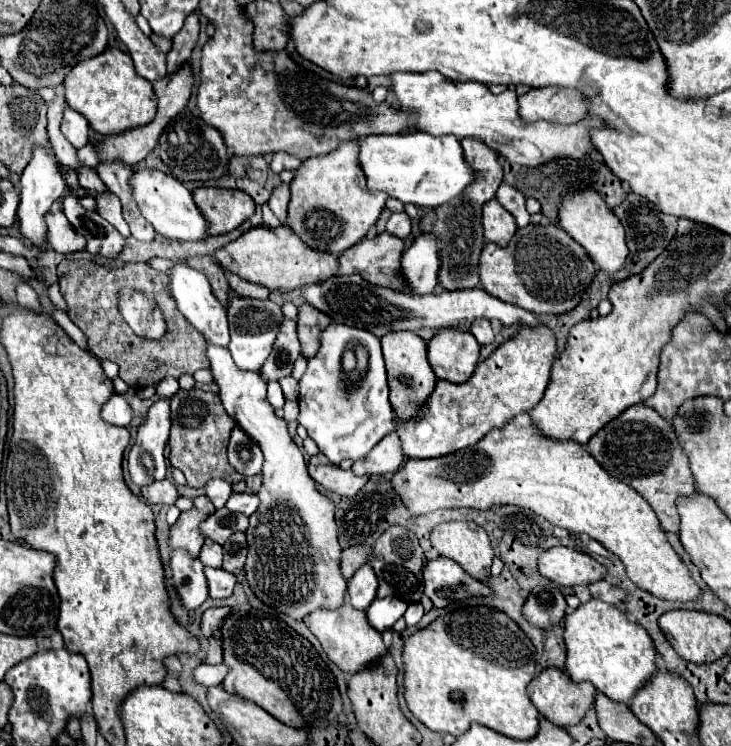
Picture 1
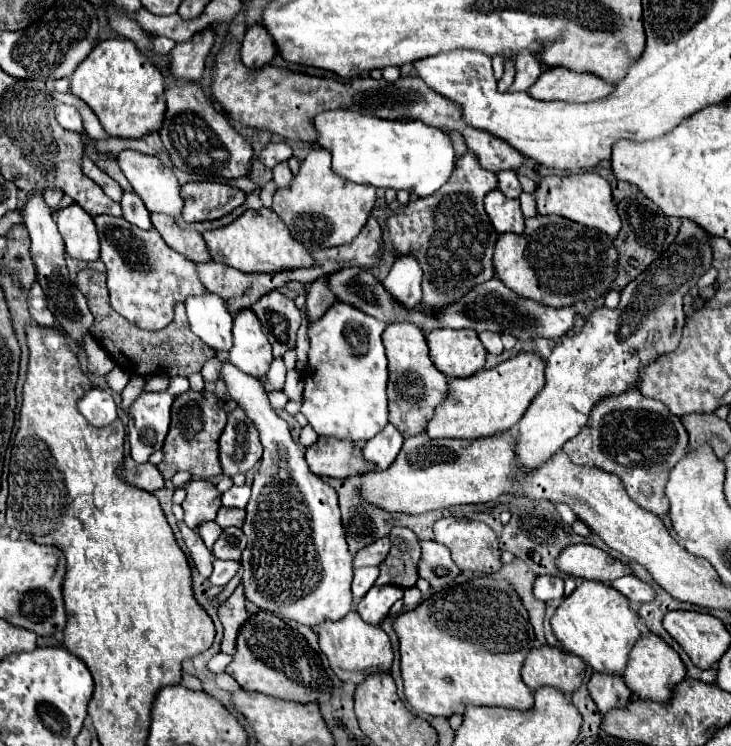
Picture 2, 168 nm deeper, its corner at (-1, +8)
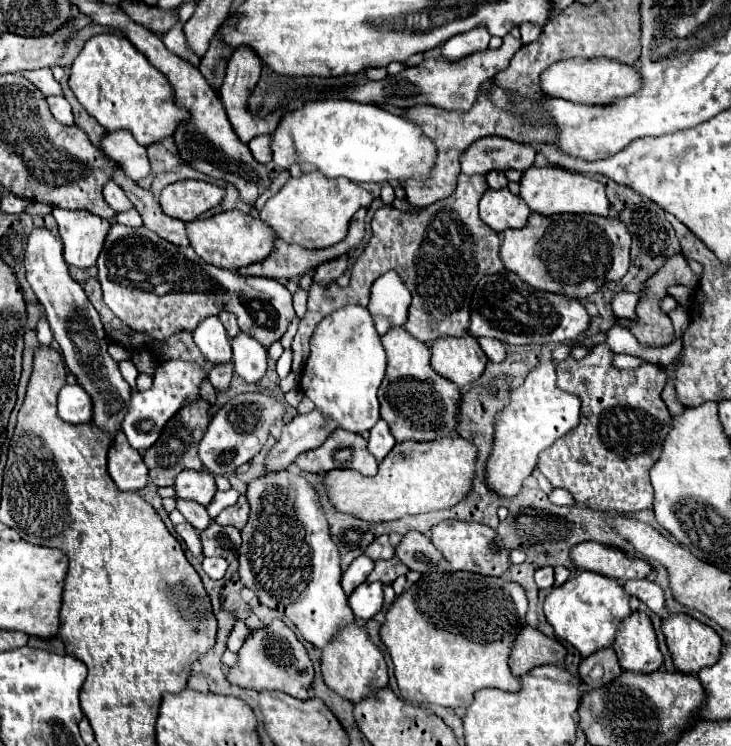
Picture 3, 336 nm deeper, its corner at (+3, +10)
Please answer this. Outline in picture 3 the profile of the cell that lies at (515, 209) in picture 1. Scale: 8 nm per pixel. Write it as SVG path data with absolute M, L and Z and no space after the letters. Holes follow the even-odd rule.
M489 172L485 178L487 178L487 184L489 184L489 188L495 188L495 190L499 190L499 188L505 188L505 186L509 184L509 180L505 178L505 174L503 174L503 172Z

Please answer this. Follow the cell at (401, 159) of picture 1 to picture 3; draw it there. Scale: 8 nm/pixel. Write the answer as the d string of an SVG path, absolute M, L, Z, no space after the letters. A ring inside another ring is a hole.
M321 98L315 102L307 102L303 108L285 112L281 118L277 130L273 132L273 162L287 170L291 162L301 162L309 156L309 164L315 164L317 170L323 170L327 178L337 178L345 176L353 182L401 182L401 180L427 180L435 168L437 162L437 146L433 140L429 140L421 126L403 118L395 116L375 104L357 104L351 100L341 100L341 98Z

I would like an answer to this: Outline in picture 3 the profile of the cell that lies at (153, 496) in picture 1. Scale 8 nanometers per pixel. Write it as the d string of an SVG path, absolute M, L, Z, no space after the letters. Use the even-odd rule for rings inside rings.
M123 430L109 450L109 474L119 490L139 492L149 484L145 462L141 454L129 446Z

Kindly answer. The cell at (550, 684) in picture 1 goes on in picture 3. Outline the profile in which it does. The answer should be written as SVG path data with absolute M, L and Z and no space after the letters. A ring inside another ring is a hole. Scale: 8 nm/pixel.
M525 626L521 634L517 636L517 640L513 642L511 656L509 656L509 668L513 676L519 678L527 674L529 670L543 666L543 664L563 666L565 656L567 656L567 650L559 640L547 638L543 632L531 626Z

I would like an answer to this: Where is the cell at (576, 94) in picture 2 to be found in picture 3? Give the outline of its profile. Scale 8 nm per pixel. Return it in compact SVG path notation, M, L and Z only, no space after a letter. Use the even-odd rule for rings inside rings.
M609 58L561 60L557 64L551 64L541 74L541 90L547 96L563 98L563 100L579 102L579 104L607 104L609 100L637 92L637 88L641 88L641 80L639 80L635 68L609 60Z

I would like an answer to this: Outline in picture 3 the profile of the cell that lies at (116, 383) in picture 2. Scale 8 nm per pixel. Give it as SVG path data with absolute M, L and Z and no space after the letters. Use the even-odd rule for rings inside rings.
M39 226L29 234L25 250L25 268L27 268L27 282L31 284L37 300L45 308L49 326L53 330L53 338L61 346L65 364L93 398L93 412L95 412L93 422L111 432L111 436L115 436L127 412L131 388L121 378L117 362L111 360L111 356L107 354L109 342L103 332L99 314L87 300L83 288L69 276L67 262L63 260L63 244L49 228Z

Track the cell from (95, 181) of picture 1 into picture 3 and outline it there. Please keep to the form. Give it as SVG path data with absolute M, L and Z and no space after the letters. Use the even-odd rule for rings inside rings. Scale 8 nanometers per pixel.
M107 182L103 186L103 196L105 196L105 202L115 210L115 212L123 212L125 208L131 208L131 202L129 198L125 196L125 192L115 184L115 182Z

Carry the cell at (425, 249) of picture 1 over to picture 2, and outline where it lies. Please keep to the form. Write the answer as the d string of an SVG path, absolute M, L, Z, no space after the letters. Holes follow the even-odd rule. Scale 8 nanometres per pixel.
M403 256L395 260L383 286L403 306L417 306L421 302L421 274L419 262L411 256Z

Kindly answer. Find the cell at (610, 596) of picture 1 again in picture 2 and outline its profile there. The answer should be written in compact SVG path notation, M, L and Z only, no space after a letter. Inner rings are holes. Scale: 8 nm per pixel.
M623 576L611 582L611 586L615 590L619 590L623 596L627 596L631 602L651 602L655 598L655 590L653 586L649 586L647 582L639 580L637 576Z

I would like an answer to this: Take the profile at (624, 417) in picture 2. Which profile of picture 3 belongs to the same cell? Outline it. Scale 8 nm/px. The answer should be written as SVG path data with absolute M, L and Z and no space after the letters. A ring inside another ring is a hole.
M597 344L583 360L567 358L557 364L557 386L575 390L581 396L581 424L559 438L549 450L541 452L537 468L555 488L571 492L575 502L585 504L593 510L615 510L615 512L639 512L653 504L653 488L649 482L649 470L661 456L661 444L671 430L671 414L667 412L661 392L665 388L665 370L655 364L643 364L633 372L617 372L609 368L609 346Z

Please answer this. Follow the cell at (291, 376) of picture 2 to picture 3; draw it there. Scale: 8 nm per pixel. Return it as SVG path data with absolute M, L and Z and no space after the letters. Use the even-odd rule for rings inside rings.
M285 350L283 356L277 360L277 374L279 378L285 378L291 372L291 350Z

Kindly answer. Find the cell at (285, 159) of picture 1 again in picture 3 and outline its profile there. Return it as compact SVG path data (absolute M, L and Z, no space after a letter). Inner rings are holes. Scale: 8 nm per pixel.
M269 134L253 138L249 142L249 148L251 148L251 154L257 162L261 162L261 164L271 162L271 136Z

